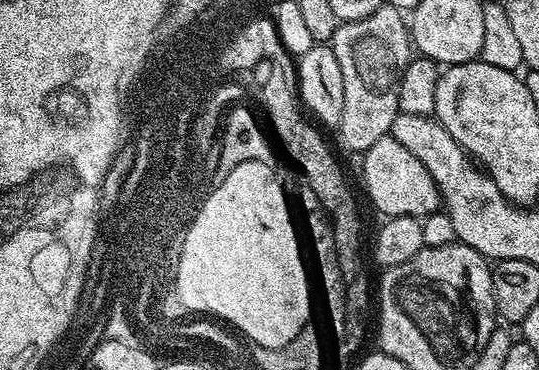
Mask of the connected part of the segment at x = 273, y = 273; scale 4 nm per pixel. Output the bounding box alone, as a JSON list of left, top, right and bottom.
[178,160,313,349]

